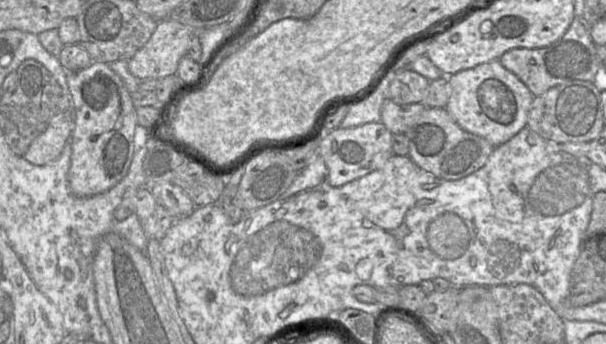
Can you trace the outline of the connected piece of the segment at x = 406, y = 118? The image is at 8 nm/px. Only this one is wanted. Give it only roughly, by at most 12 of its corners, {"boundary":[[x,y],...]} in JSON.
{"boundary":[[386,98],[381,122],[392,134],[405,134],[425,108]]}

